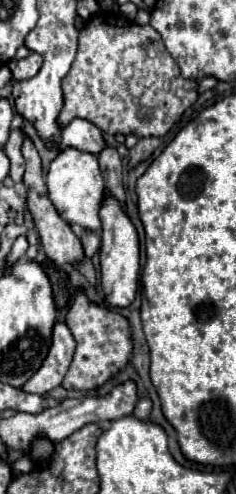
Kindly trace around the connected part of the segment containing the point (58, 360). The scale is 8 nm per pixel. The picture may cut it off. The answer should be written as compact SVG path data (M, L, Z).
M55 323L53 327L53 343L51 349L39 367L39 371L21 387L25 393L45 395L57 385L61 385L71 359L75 353L75 339L65 323Z

